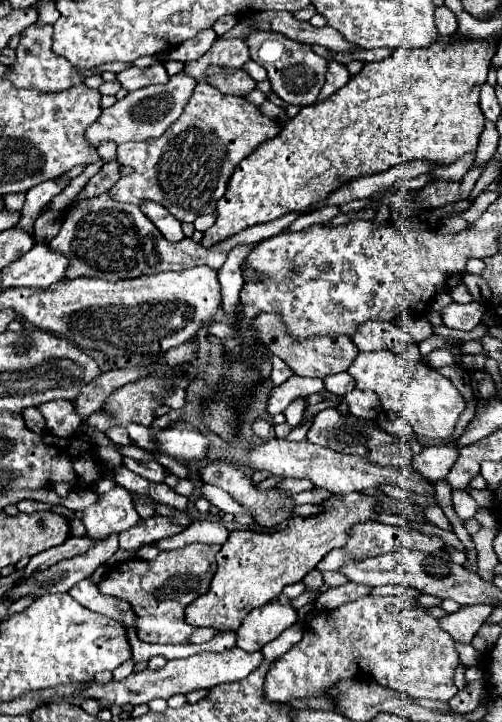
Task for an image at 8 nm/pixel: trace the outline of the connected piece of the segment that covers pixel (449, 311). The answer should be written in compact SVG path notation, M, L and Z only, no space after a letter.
M451 303L443 309L443 323L447 327L455 327L455 329L463 329L463 331L471 331L479 321L481 321L483 309L479 303L469 303L469 305L461 305L461 303Z

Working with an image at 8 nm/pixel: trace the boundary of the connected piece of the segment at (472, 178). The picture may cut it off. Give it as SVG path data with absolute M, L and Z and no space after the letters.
M485 165L473 166L467 174L463 177L460 190L461 190L461 199L465 200L471 193L472 189L475 186L476 181L481 176L483 171L485 170Z

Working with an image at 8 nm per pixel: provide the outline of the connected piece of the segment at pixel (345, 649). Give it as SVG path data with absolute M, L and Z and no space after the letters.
M367 595L333 611L317 613L317 617L305 625L303 639L269 669L265 677L265 697L273 703L323 697L341 679L366 676L413 699L449 701L457 693L453 683L457 665L459 657L451 635L439 629L437 619L427 615L427 609L417 605L413 597Z

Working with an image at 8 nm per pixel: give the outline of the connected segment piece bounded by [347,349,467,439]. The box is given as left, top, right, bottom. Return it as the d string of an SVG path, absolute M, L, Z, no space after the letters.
M389 349L359 353L347 373L355 379L357 389L373 391L379 395L381 409L399 413L409 425L417 427L415 435L429 439L449 439L453 435L459 415L467 407L463 395L455 389L453 381L423 361L405 361Z

